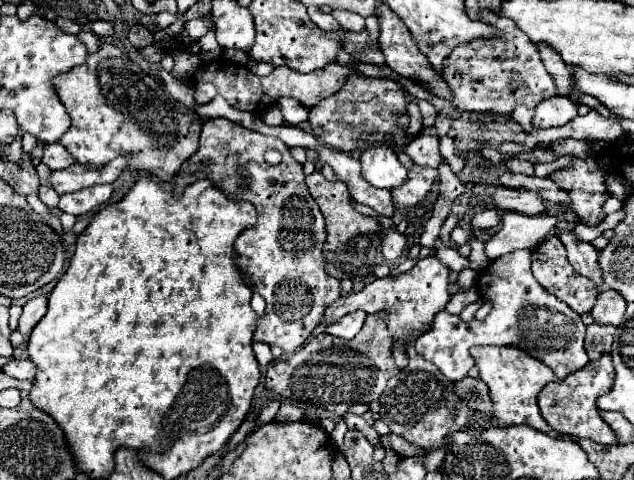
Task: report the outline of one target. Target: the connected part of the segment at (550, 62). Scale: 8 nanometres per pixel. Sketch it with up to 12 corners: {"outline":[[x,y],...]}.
{"outline":[[537,46],[557,94],[577,100],[569,66],[551,46]]}

